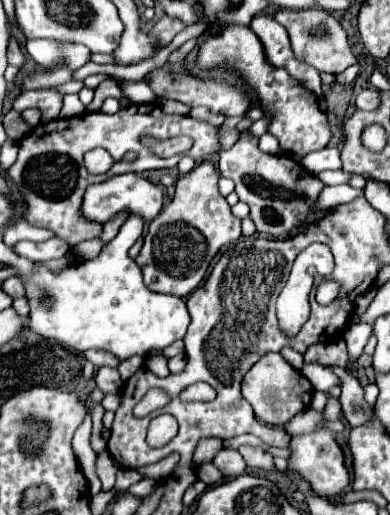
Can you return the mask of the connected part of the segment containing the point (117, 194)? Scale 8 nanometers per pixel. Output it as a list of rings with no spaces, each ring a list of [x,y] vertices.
[[[125,173],[125,175],[109,177],[103,183],[89,185],[89,189],[85,191],[85,197],[83,197],[81,215],[85,219],[89,219],[91,223],[103,225],[109,219],[113,219],[117,213],[127,211],[129,215],[139,215],[139,217],[143,217],[145,223],[149,223],[151,219],[157,217],[157,213],[161,211],[161,205],[163,205],[163,193],[157,185],[153,185],[151,181],[147,181],[135,173]]]

